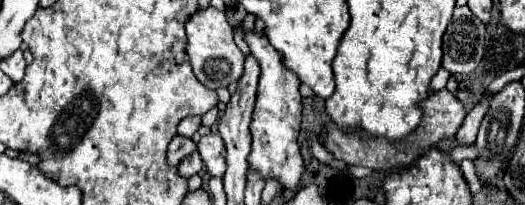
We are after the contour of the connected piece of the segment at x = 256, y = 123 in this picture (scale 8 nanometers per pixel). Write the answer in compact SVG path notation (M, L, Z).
M256 29L244 31L244 41L248 43L252 57L260 65L256 109L250 123L252 151L248 155L248 163L264 179L272 177L278 179L284 189L294 189L304 173L304 161L298 149L298 129L300 129L300 113L302 113L302 95L298 91L300 81L294 71L282 65L282 55L270 45L268 37L262 31Z

